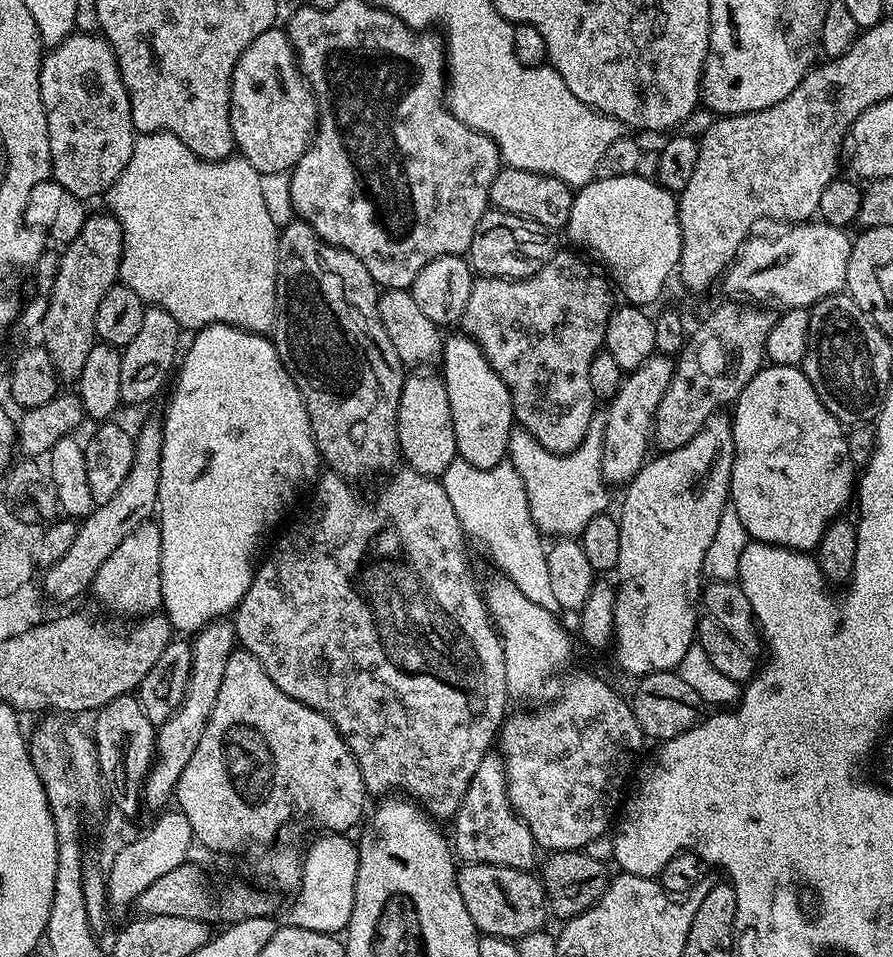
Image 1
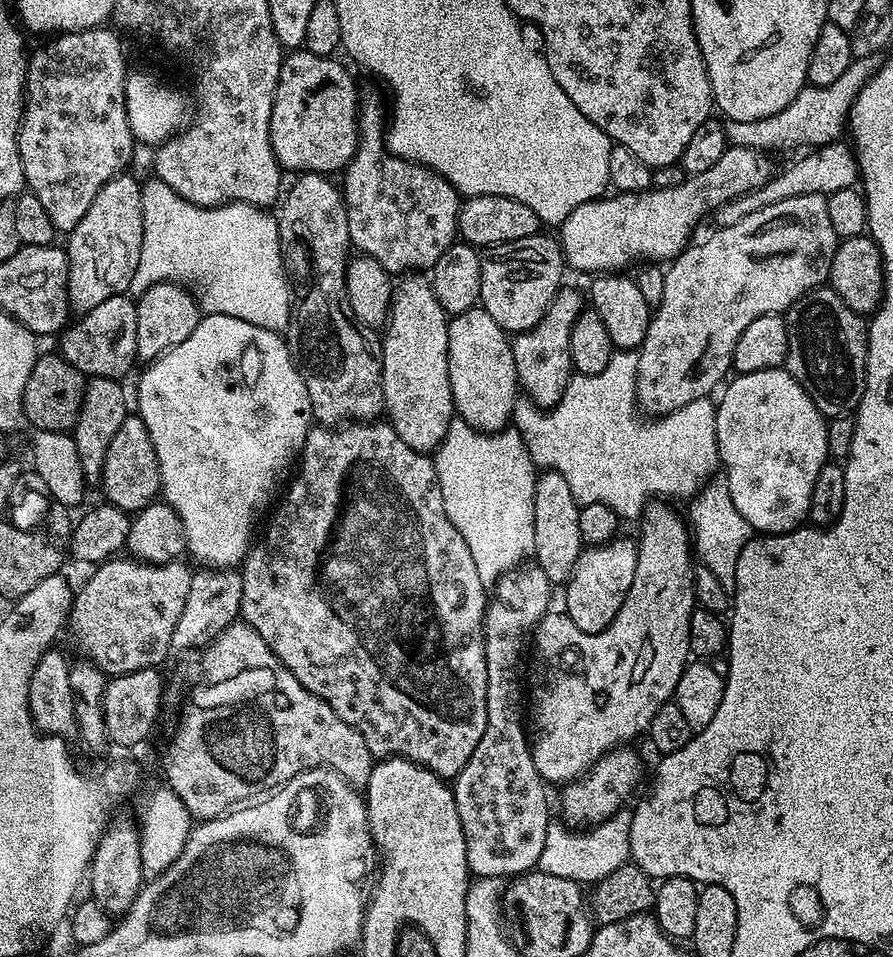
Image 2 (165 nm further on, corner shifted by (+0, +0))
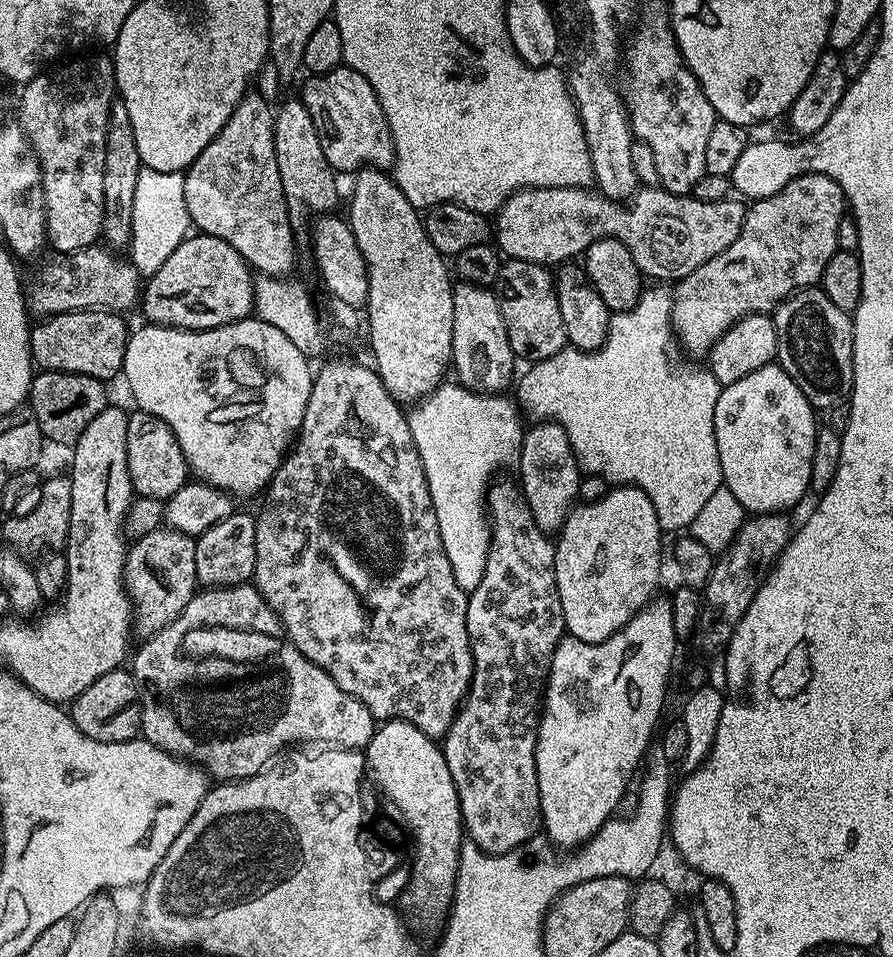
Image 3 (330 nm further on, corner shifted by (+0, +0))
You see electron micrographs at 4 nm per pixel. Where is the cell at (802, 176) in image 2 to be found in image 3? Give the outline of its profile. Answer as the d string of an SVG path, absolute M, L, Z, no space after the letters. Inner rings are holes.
M641 187L630 203L605 198L599 192L585 188L527 188L520 189L501 206L494 218L494 240L497 249L511 260L532 261L556 266L583 255L595 240L615 239L631 252L641 275L656 282L678 282L693 273L703 262L716 257L738 238L744 225L747 205L734 196L720 201L702 201L692 194L674 195L663 188Z

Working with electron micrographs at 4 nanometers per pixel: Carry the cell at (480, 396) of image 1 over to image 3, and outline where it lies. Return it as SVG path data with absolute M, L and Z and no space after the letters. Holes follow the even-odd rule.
M457 283L452 290L454 298L454 342L452 343L452 363L455 379L472 392L500 394L504 387L514 380L512 371L518 365L512 355L510 338L506 334L504 319L500 313L500 302L492 288L477 284Z

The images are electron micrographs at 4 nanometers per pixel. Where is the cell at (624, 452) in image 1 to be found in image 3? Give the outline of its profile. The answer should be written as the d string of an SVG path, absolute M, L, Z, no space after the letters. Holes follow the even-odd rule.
M808 172L794 178L765 200L757 200L747 209L741 233L726 250L703 262L693 273L682 277L674 288L672 331L679 347L687 355L707 357L714 342L730 330L736 321L756 312L771 313L781 300L794 292L813 287L826 270L826 262L838 250L838 226L846 219L846 201L842 186L821 172Z

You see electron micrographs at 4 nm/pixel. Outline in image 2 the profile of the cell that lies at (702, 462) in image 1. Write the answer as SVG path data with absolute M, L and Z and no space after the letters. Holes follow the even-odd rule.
M652 502L644 509L639 525L640 536L636 540L638 566L634 570L634 582L630 582L630 590L626 590L626 598L606 630L586 634L560 610L549 611L536 624L534 648L536 644L540 677L532 692L530 688L530 743L534 766L549 785L563 786L578 779L611 748L632 742L635 736L643 737L654 714L675 697L678 678L682 678L690 663L690 614L698 606L692 553L694 544L690 539L689 525L682 516L680 521L679 514L671 506L668 502Z

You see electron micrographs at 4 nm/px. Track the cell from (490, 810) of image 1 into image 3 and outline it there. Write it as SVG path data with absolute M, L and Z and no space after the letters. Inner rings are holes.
M493 479L488 485L486 493L486 508L490 513L490 546L486 558L486 571L482 574L482 582L470 593L468 598L468 609L466 610L466 634L470 638L470 650L472 651L472 681L468 692L464 696L464 702L456 711L454 722L448 733L442 737L442 747L446 766L450 766L450 778L454 778L454 786L458 790L458 802L460 803L460 816L464 819L464 830L467 839L476 844L484 852L490 854L506 854L515 848L523 848L525 844L533 839L535 832L539 833L542 828L540 819L540 791L538 790L538 770L536 769L536 732L540 728L540 717L542 715L542 697L548 678L548 667L554 658L554 650L566 635L564 626L564 615L562 614L562 602L558 598L558 586L554 574L554 558L556 549L549 533L542 531L534 522L534 514L530 514L530 506L526 502L523 492L520 491L519 483L515 479L500 480Z

